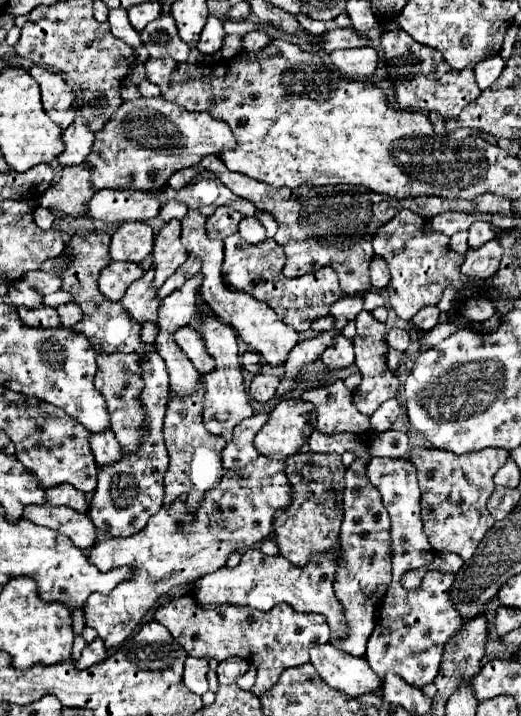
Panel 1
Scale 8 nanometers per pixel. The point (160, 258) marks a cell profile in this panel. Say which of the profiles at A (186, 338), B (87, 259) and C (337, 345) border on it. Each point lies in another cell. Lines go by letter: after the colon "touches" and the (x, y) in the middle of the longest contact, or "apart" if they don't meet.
A: apart
B: apart
C: apart

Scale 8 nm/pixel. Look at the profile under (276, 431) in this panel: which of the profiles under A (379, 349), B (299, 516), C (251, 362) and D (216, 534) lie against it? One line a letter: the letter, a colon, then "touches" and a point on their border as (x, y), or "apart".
A: apart
B: touches (290, 454)
C: apart
D: touches (272, 458)

